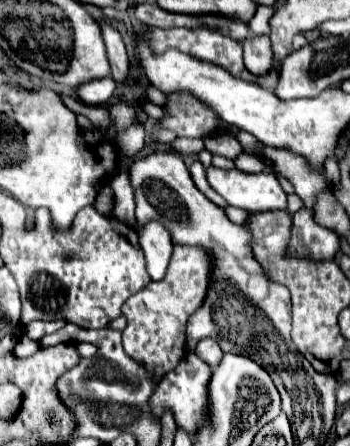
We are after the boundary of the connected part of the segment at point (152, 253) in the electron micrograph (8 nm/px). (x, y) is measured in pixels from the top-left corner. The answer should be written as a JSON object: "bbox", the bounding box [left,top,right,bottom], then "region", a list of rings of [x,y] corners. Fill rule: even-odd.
{"bbox":[138,221,174,279],"region":[[[148,221],[138,231],[140,231],[138,241],[146,255],[148,273],[154,279],[162,279],[172,255],[172,247],[174,247],[174,243],[170,241],[170,233],[166,233],[166,229],[158,225],[158,221]]]}

